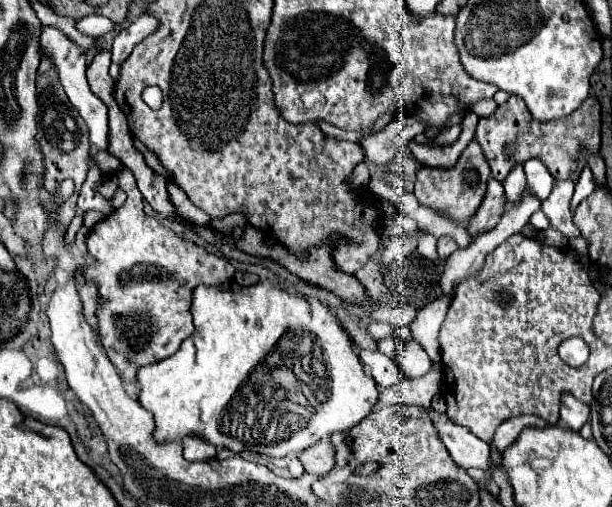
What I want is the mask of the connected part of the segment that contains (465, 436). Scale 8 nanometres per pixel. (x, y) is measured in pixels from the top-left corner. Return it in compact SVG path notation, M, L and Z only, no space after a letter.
M433 407L425 409L429 415L429 421L433 423L437 437L441 443L447 447L449 455L453 461L463 467L479 467L479 469L491 469L491 459L489 459L489 445L475 437L469 429L453 423L445 413L437 413Z

